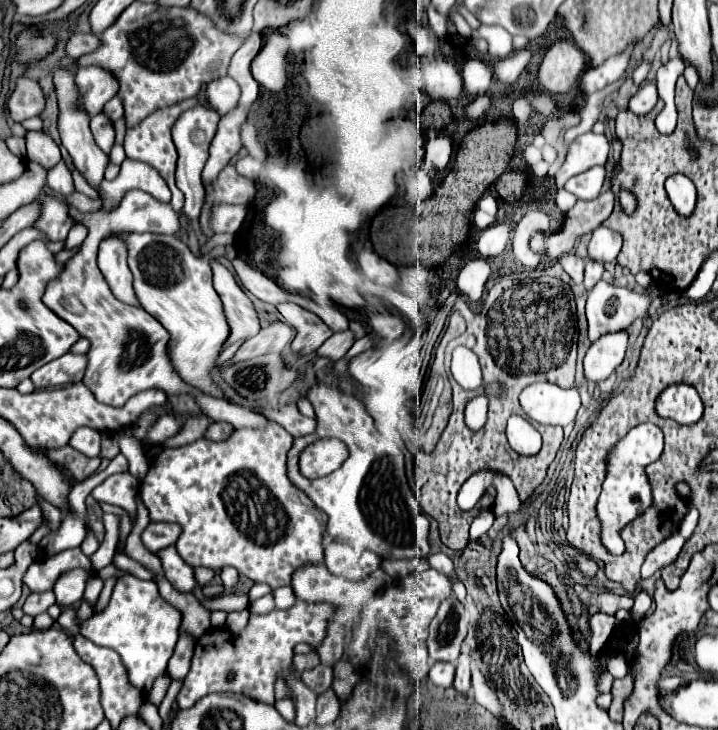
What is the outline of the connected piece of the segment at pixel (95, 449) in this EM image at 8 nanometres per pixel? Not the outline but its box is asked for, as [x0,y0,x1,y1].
[69,427,101,457]

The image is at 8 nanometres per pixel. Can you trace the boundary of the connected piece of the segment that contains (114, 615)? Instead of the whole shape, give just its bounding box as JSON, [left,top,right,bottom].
[81,575,181,695]

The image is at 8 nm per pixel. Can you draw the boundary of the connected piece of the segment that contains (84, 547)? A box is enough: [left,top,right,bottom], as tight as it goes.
[81,529,99,557]

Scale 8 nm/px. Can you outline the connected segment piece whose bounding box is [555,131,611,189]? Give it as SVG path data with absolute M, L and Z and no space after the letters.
M593 131L579 135L569 145L567 159L565 159L563 167L559 169L559 173L555 175L557 187L561 189L565 185L565 181L573 175L579 175L595 165L605 165L607 155L609 155L609 147L611 147L611 143L605 135L597 135Z

